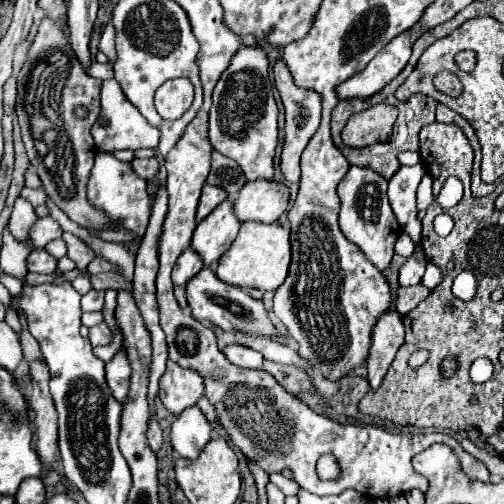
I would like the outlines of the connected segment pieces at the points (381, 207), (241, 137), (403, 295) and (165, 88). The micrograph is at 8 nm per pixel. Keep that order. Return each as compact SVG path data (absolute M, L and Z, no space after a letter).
M351 166L349 172L357 172L355 184L347 186L347 176L345 176L345 190L343 190L343 182L339 182L337 194L341 200L341 212L339 212L339 226L341 232L345 234L345 238L353 244L357 244L363 254L379 268L385 270L393 258L393 246L395 240L401 234L399 222L395 220L395 214L391 212L389 200L387 200L387 180L383 176L379 176L377 172L369 170L369 168L361 168L361 166Z
M241 46L213 90L209 138L217 152L239 162L247 180L273 178L273 158L279 142L277 114L267 52L261 46Z
M409 286L409 288L399 288L397 292L397 300L395 300L395 308L399 314L409 314L421 300L425 300L429 296L429 288L425 286Z
M173 78L156 91L154 103L157 112L166 120L183 116L193 104L193 84L187 78Z

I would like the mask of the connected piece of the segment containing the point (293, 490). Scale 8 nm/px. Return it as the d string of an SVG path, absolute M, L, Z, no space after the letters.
M277 473L271 474L269 478L270 482L275 484L285 496L297 496L300 487L296 482Z

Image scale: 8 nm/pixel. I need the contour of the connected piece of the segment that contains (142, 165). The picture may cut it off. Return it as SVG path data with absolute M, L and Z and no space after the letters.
M135 158L131 162L131 168L133 168L133 172L137 176L141 176L147 182L155 180L155 176L159 174L159 162L155 158L151 158L151 160L139 160L139 158Z

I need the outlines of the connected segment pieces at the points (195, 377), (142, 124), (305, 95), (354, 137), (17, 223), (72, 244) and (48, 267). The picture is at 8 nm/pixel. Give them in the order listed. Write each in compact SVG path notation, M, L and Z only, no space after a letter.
M167 360L167 370L159 382L159 398L171 414L179 416L183 408L195 406L203 390L203 378L197 372L179 368L175 362Z
M103 80L101 88L101 114L99 120L91 128L97 150L113 152L113 150L139 150L139 148L157 148L159 144L159 128L151 126L141 112L125 98L121 86L115 80Z
M277 60L273 70L275 70L275 86L281 94L281 100L283 100L283 106L285 106L285 118L287 118L285 146L283 146L283 152L281 152L281 172L283 172L285 180L297 184L299 178L301 178L301 170L299 170L301 152L305 150L307 142L311 140L311 136L319 128L319 96L315 92L295 88L293 80L291 80L291 72L289 72L289 68L283 60Z
M377 104L375 108L355 114L343 128L343 142L347 146L363 148L375 142L391 138L391 128L398 116L398 109L389 104Z
M19 196L14 203L14 207L11 213L11 233L16 240L27 240L27 230L29 226L35 222L35 210L31 202L21 198Z
M63 234L63 240L67 242L67 248L69 248L67 256L77 264L79 270L87 270L89 262L95 258L95 252L83 240L79 240L73 234Z
M33 250L27 268L29 272L37 272L37 274L53 274L57 270L57 258L53 258L45 250Z

